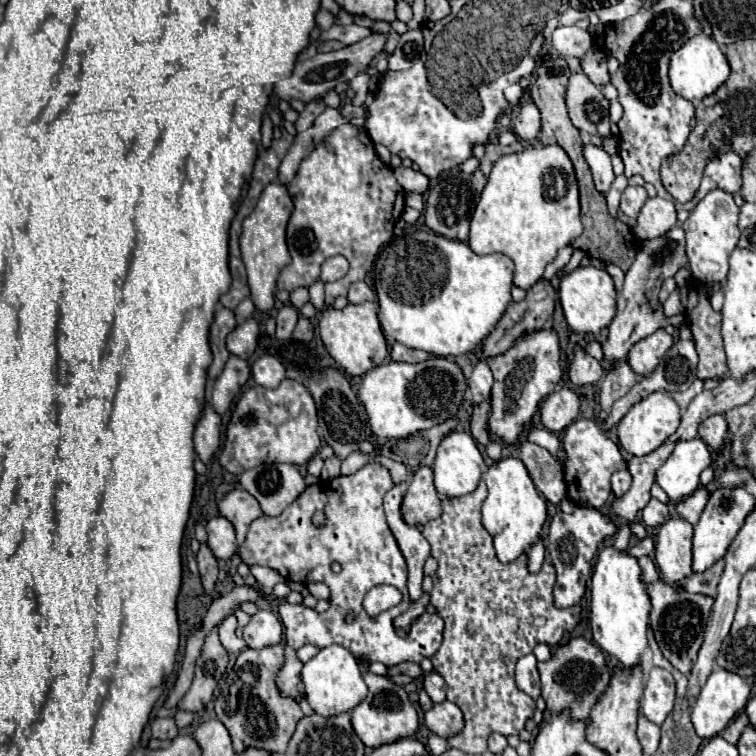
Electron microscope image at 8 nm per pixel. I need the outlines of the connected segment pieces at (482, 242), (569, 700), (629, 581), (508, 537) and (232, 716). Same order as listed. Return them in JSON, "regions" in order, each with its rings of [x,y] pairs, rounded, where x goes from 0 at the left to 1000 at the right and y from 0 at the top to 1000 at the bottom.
{"regions":[[[[698,193],[698,196],[693,196],[693,198],[685,201],[685,204],[664,206],[664,209],[653,217],[653,222],[651,222],[651,228],[648,228],[648,233],[646,233],[646,243],[640,246],[640,254],[638,254],[632,270],[630,270],[627,283],[624,283],[619,325],[622,325],[630,336],[635,336],[635,339],[656,336],[656,333],[672,339],[672,341],[683,349],[683,354],[680,354],[680,376],[683,376],[685,381],[690,381],[690,384],[701,384],[701,381],[717,368],[720,354],[738,339],[738,331],[743,331],[746,325],[751,325],[762,312],[767,312],[767,307],[770,307],[770,294],[767,294],[767,270],[765,270],[765,241],[762,241],[759,222],[757,222],[757,214],[754,214],[751,204],[749,204],[741,193]]],[[[762,841],[754,849],[741,852],[728,873],[712,876],[712,889],[717,899],[717,923],[725,934],[725,942],[741,944],[751,939],[757,952],[772,952],[804,913],[810,899],[799,862],[772,841]]],[[[799,725],[791,733],[786,759],[783,759],[783,780],[780,780],[780,831],[786,849],[812,868],[820,881],[836,886],[847,881],[849,865],[857,854],[857,812],[860,794],[852,783],[852,770],[847,767],[844,741],[831,735],[828,730]]],[[[667,606],[648,616],[640,627],[646,656],[638,664],[638,693],[653,712],[653,728],[664,746],[675,746],[698,730],[714,714],[717,696],[722,690],[725,667],[722,659],[709,648],[696,616],[683,606]]],[[[354,854],[347,860],[317,862],[307,889],[302,892],[302,921],[286,926],[286,947],[302,963],[310,992],[317,997],[325,989],[344,989],[360,997],[376,997],[381,979],[389,971],[392,955],[402,947],[389,923],[373,921],[365,907],[368,889],[376,881],[376,854]]]]}

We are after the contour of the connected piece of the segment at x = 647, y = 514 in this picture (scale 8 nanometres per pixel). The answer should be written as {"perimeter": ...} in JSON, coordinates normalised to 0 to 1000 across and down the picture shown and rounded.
{"perimeter":[[[862,659],[862,661],[854,667],[854,672],[849,675],[849,690],[852,690],[854,696],[860,696],[860,698],[876,696],[884,683],[886,683],[886,680],[884,680],[881,667],[876,667],[876,664],[865,661],[865,659]]]}

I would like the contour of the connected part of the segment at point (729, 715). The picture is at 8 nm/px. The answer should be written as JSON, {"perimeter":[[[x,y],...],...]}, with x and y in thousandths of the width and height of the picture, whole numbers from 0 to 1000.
{"perimeter":[[[944,886],[939,892],[939,897],[934,899],[921,931],[915,934],[915,958],[918,958],[918,966],[921,971],[929,976],[929,979],[939,979],[944,976],[947,971],[952,971],[963,958],[966,952],[984,939],[987,929],[989,929],[989,921],[992,921],[992,907],[987,899],[981,899],[979,894],[974,894],[971,889],[963,889],[963,886]]]}

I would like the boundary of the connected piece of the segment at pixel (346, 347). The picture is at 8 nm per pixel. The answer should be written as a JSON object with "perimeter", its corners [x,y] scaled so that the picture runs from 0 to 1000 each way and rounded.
{"perimeter":[[[495,399],[460,402],[452,410],[434,405],[426,410],[421,431],[423,431],[423,444],[426,444],[431,463],[444,476],[444,481],[463,497],[476,497],[476,495],[492,489],[513,471],[513,455],[505,442],[505,434],[503,434]]]}

